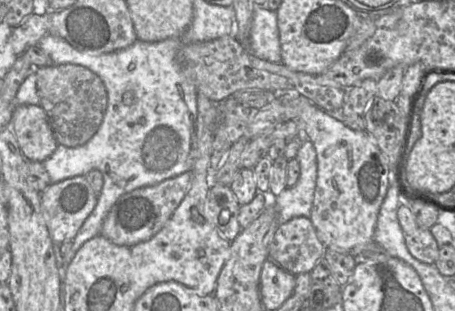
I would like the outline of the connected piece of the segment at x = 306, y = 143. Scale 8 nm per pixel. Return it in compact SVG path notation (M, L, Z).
M303 140L296 159L301 168L298 182L295 186L286 188L275 198L274 206L279 224L299 216L310 218L311 215L318 165L316 150L310 140Z

